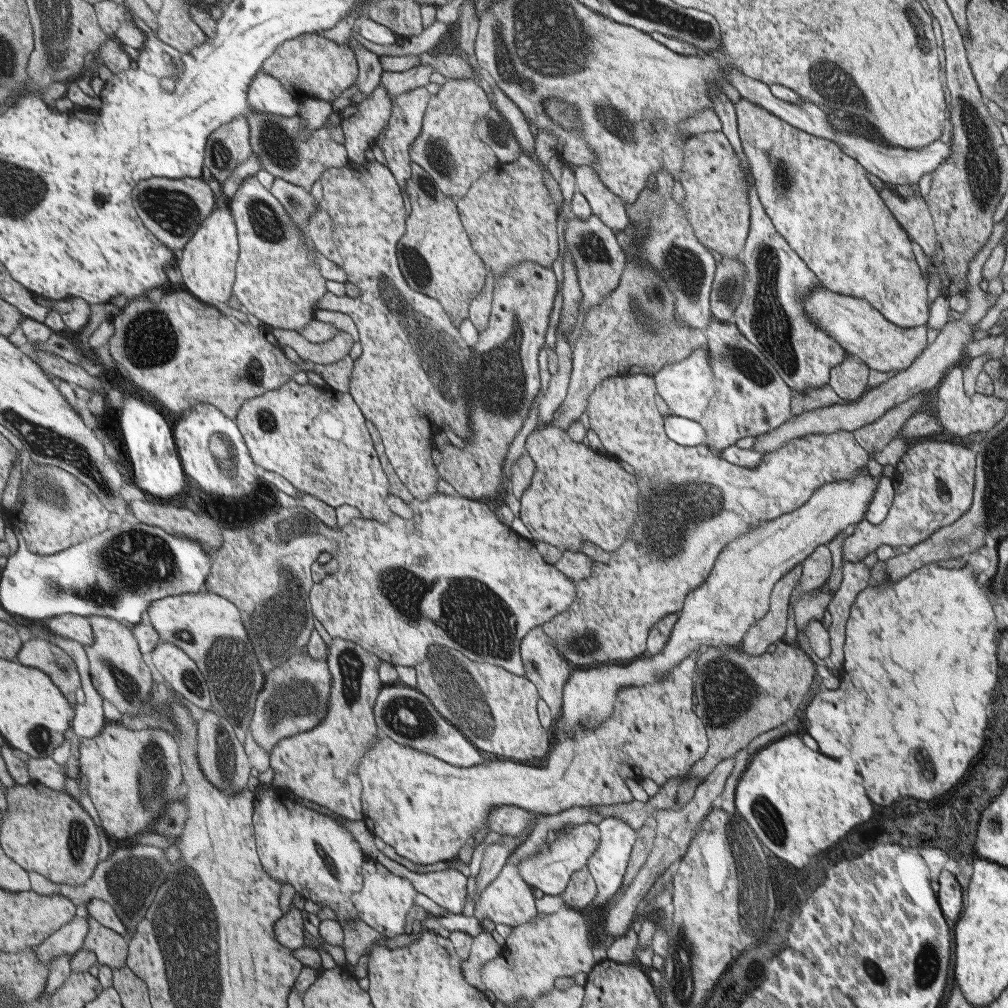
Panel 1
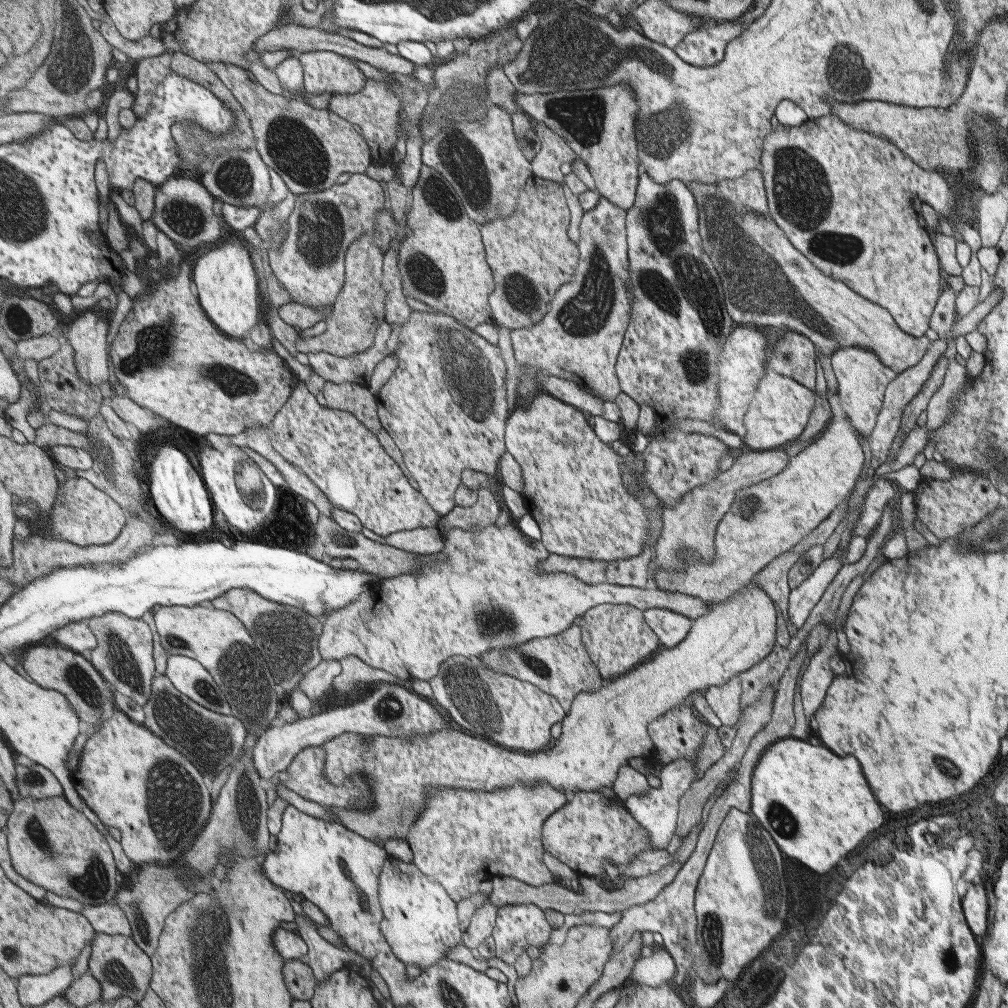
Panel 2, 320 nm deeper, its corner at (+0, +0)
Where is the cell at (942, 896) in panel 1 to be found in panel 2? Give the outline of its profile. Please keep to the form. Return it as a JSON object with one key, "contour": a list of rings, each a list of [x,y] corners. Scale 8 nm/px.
{"contour":[[[972,884],[966,889],[961,900],[961,912],[974,935],[986,934],[987,928],[987,894],[982,884]]]}

